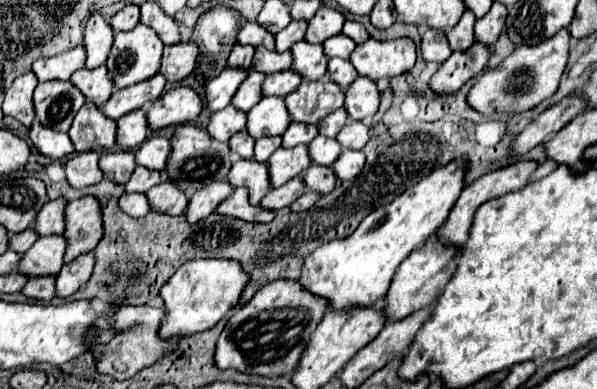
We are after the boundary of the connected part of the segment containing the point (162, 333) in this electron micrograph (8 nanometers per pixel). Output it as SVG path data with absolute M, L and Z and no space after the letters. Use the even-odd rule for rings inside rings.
M192 260L182 264L174 276L160 288L160 296L166 306L166 316L160 320L158 336L162 340L174 336L192 336L212 328L222 316L226 316L236 304L244 290L244 280L248 280L240 264L232 260Z

